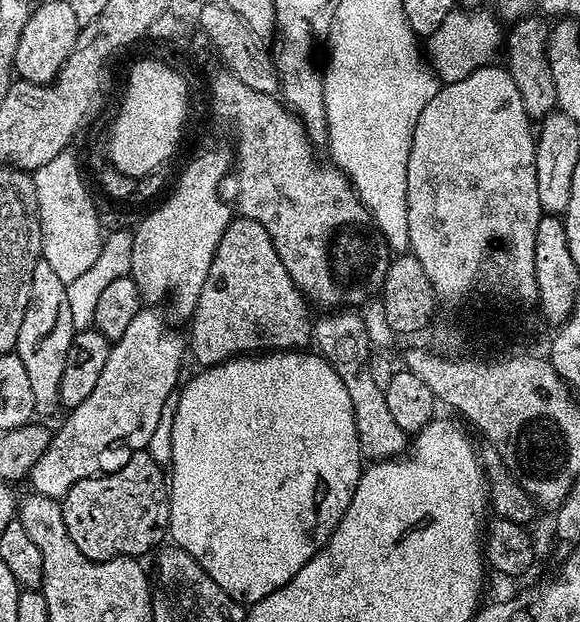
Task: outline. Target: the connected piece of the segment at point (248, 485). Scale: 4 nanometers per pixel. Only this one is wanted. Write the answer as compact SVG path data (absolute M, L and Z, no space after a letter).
M273 349L267 353L248 353L243 357L227 359L224 363L203 368L197 370L197 372L197 375L188 384L185 382L179 388L178 394L174 399L176 412L173 415L171 412L170 415L170 423L172 419L172 471L170 467L167 534L175 546L181 547L186 553L190 553L190 557L194 557L194 561L198 561L198 565L202 565L202 569L206 569L206 573L214 581L214 585L218 585L231 599L235 599L237 603L251 605L262 601L262 597L266 597L270 593L282 589L282 585L289 583L294 577L294 573L298 573L298 569L302 569L302 565L306 565L306 561L310 561L310 557L314 557L314 553L318 553L323 549L324 543L334 533L338 521L342 521L342 513L346 513L346 509L350 505L350 497L354 497L354 489L360 483L360 473L362 470L362 456L360 454L360 446L358 445L358 429L354 425L354 405L350 405L350 393L346 393L346 385L342 385L342 377L338 377L338 373L334 373L334 369L324 360L323 355L313 353L308 349L289 349L286 351Z

